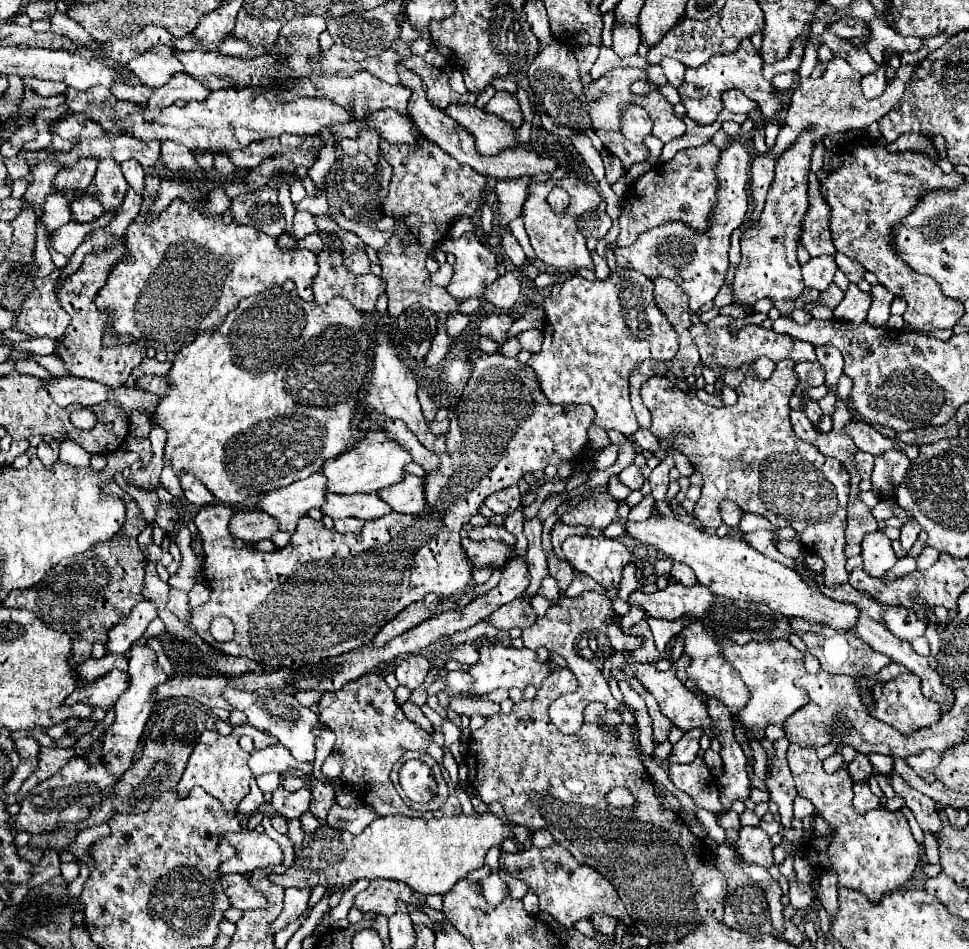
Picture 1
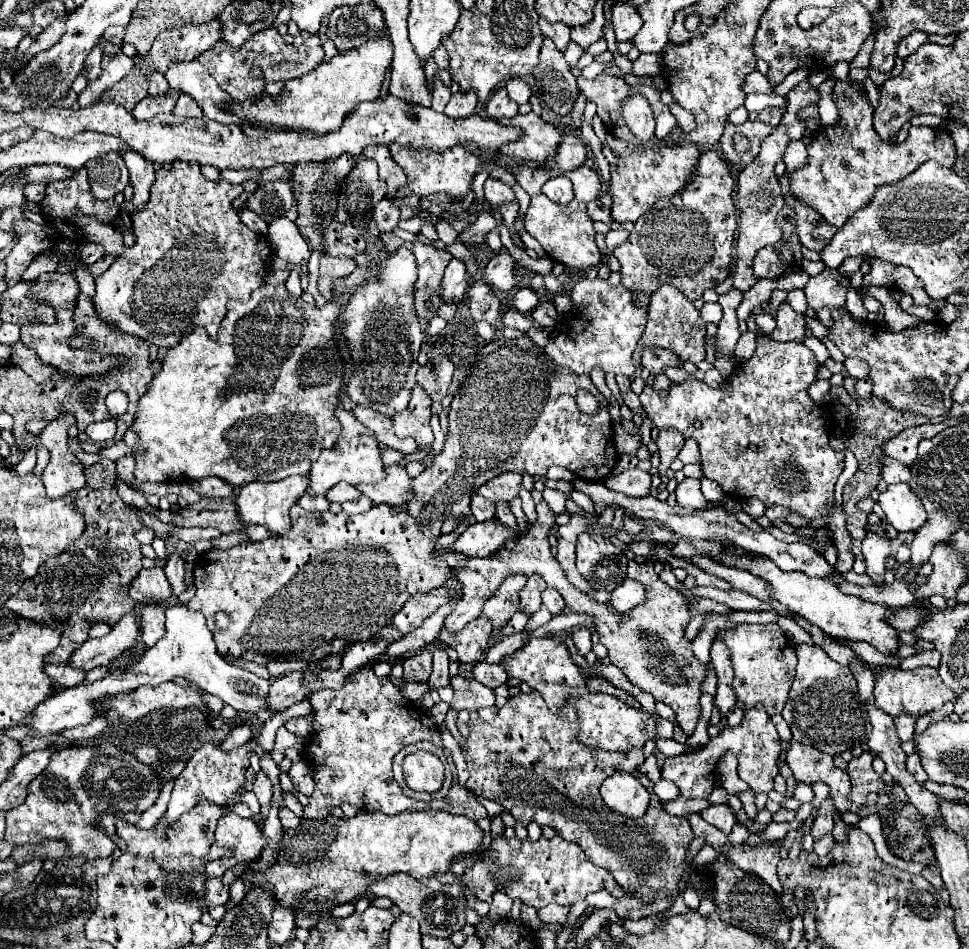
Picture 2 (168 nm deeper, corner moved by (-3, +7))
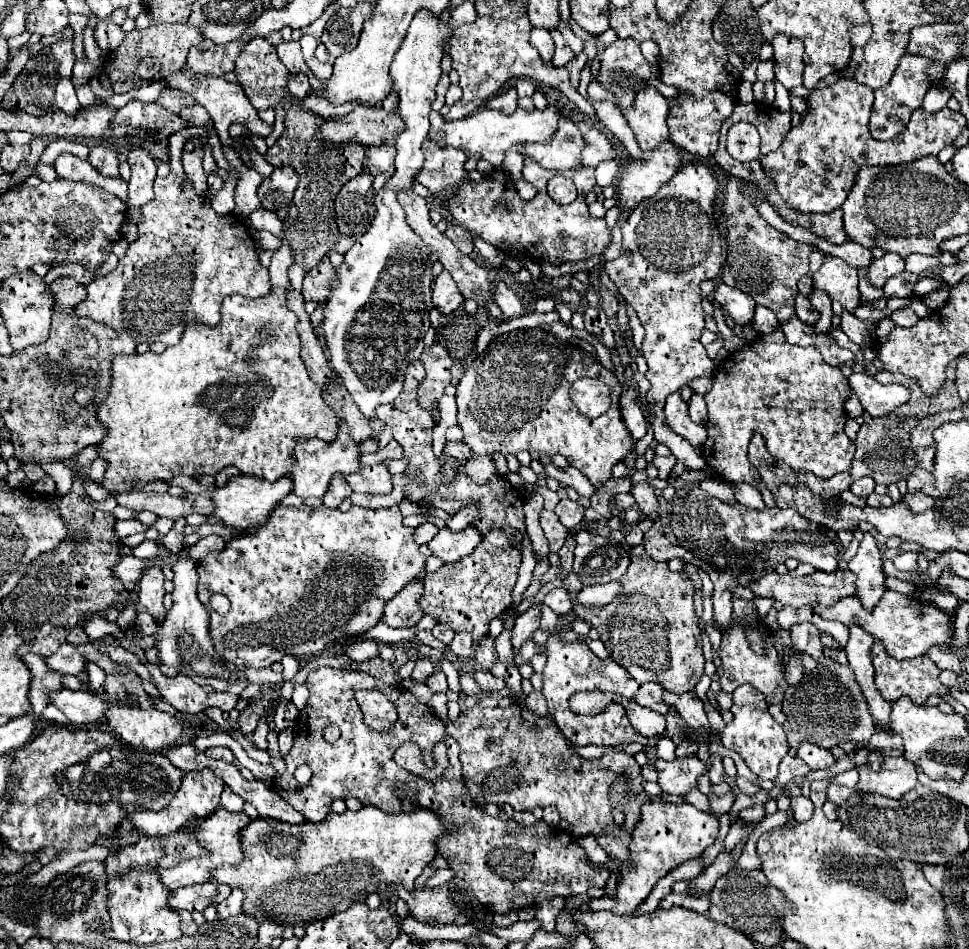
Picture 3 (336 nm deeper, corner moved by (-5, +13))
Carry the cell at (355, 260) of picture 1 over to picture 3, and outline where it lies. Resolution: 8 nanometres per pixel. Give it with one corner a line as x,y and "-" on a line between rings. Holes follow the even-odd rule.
324,256
320,266
316,270
310,270
304,278
304,284
302,284
304,302
310,302
310,300
322,302
324,298
328,298
328,284
334,278
334,274
336,274
336,268
330,264
328,256

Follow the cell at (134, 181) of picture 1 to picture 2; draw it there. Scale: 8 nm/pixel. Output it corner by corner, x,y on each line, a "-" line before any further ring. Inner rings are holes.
124,152
124,162
130,170
130,184
134,188
134,198
132,202
124,202
122,208
132,214
134,210
138,210
140,206
146,204
148,200
148,192
150,192
150,186
154,184
154,164
150,164
144,156
138,156
138,152

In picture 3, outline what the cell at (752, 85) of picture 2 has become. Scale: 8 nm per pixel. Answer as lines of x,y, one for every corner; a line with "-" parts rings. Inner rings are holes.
768,58
768,60
760,62
756,74
758,74
758,80
760,80
760,82
774,80
774,58

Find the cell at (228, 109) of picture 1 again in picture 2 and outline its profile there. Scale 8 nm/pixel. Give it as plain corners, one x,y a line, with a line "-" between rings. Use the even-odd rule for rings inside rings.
388,36
366,42
360,48
352,48
348,52
336,54
330,62
320,64
306,76
286,80
278,96
270,96
268,92
262,92
244,102
228,102
222,106
222,110
238,116
242,124
260,122
310,136
322,136
334,132
340,128
344,116
352,112
358,102
376,100
380,96
380,86
384,80
384,72
392,62
392,52
394,50

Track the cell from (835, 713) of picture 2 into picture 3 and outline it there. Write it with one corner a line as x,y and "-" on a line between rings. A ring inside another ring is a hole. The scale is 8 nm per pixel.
810,622
794,624
790,628
790,636
792,636
792,646
804,654
810,654
820,666
820,670
814,670
812,674
804,676
796,686
790,686
784,694
782,710
792,730
798,732
806,742
816,744
820,748
830,748
830,746
836,746
838,742
848,742
848,740
868,742
870,740
870,712
860,692
860,686
854,680
852,668
824,658
820,632
814,624

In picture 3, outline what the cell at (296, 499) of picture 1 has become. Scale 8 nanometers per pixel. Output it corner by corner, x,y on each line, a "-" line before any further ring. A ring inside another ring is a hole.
236,476
236,478
230,478
226,486
222,488
216,488
212,492
212,502
214,502
214,512
212,516
216,516
220,522
224,522
226,526
230,528
236,528
236,530
246,530
248,526
252,524
258,524
258,522
266,522
268,516
272,514
272,510
280,504
280,500
284,496
290,494
290,482
288,478
280,478
276,482
264,482
264,480
258,480
258,478
248,478
248,476

